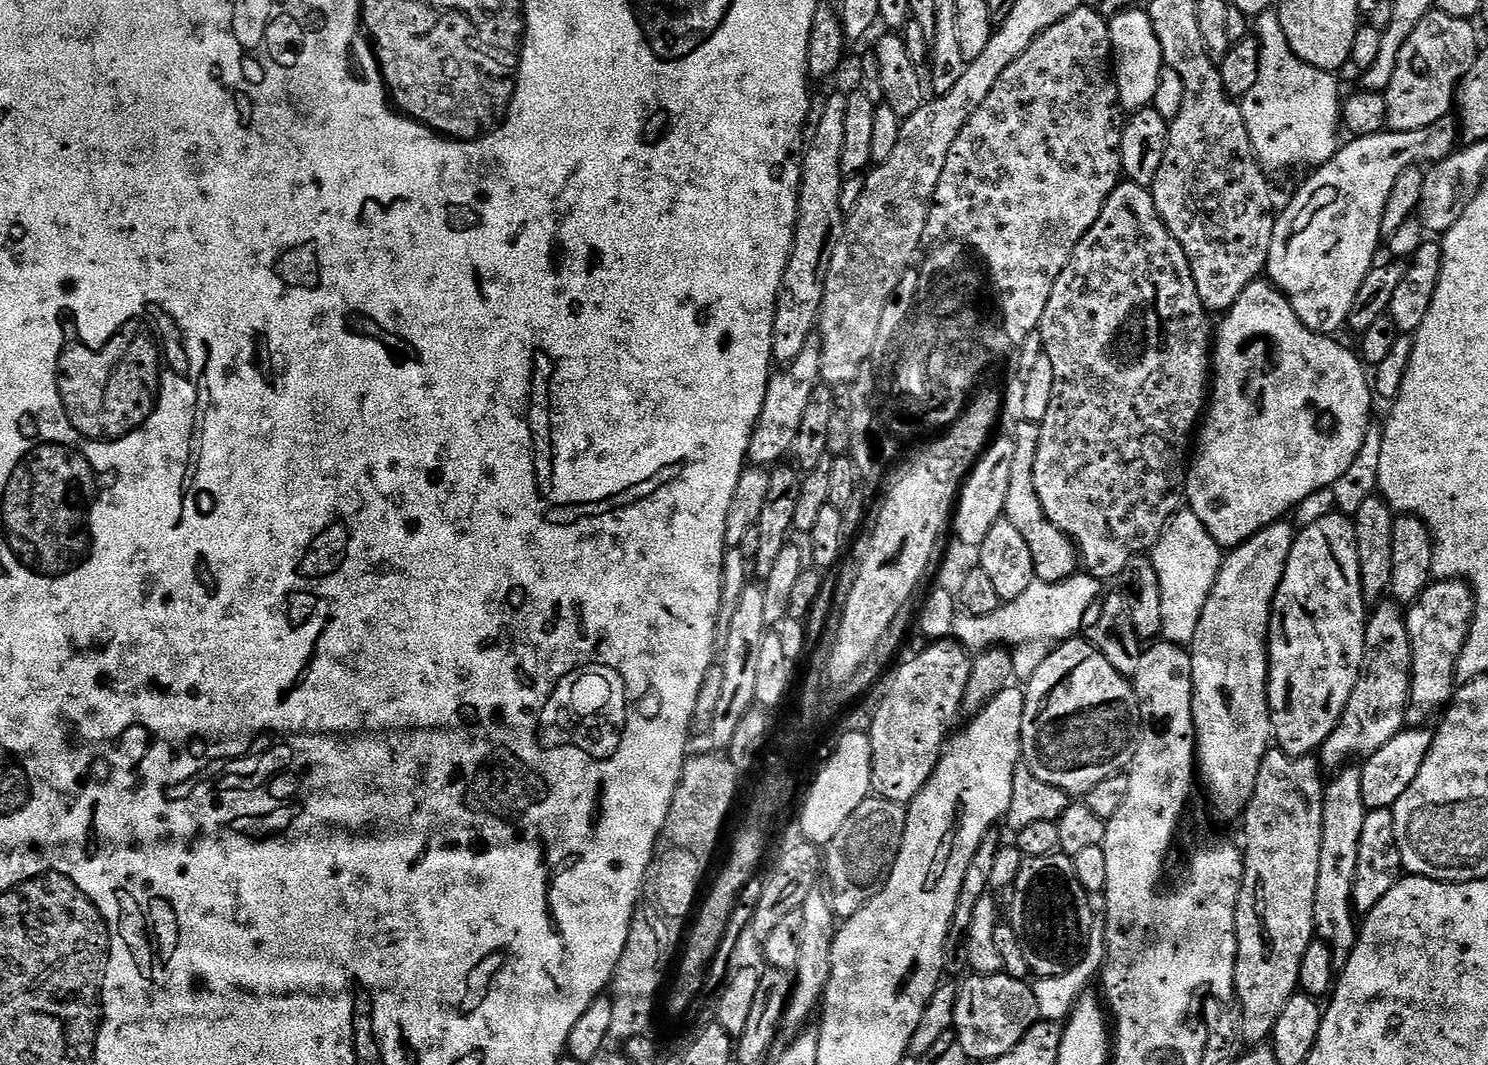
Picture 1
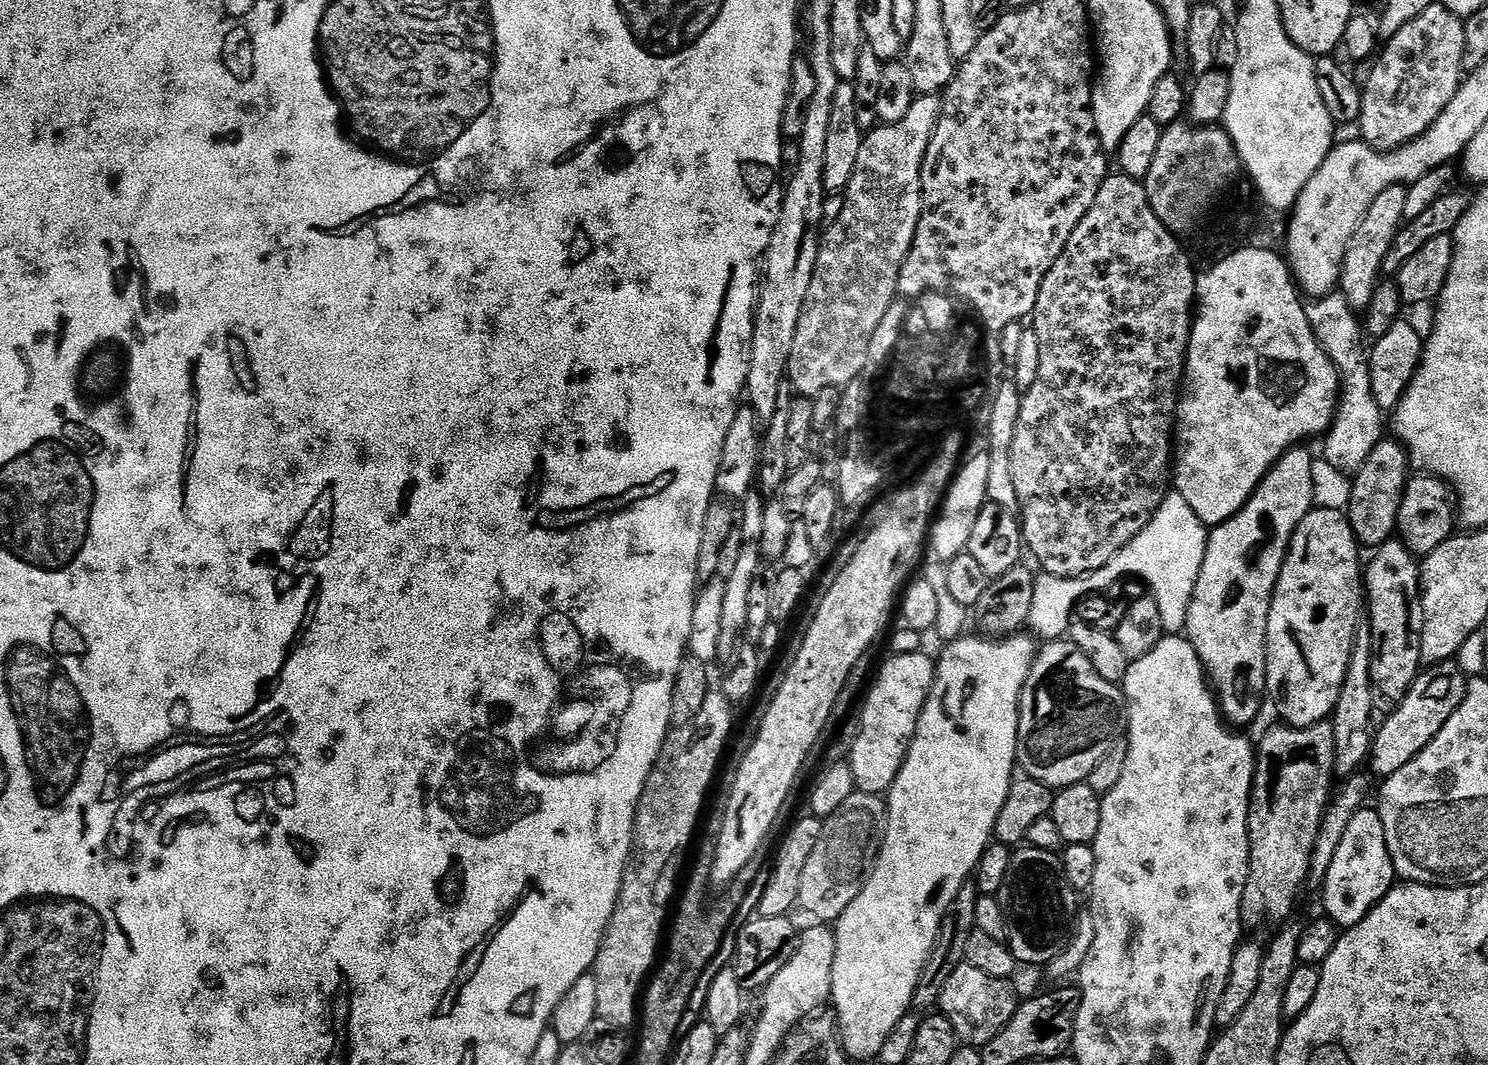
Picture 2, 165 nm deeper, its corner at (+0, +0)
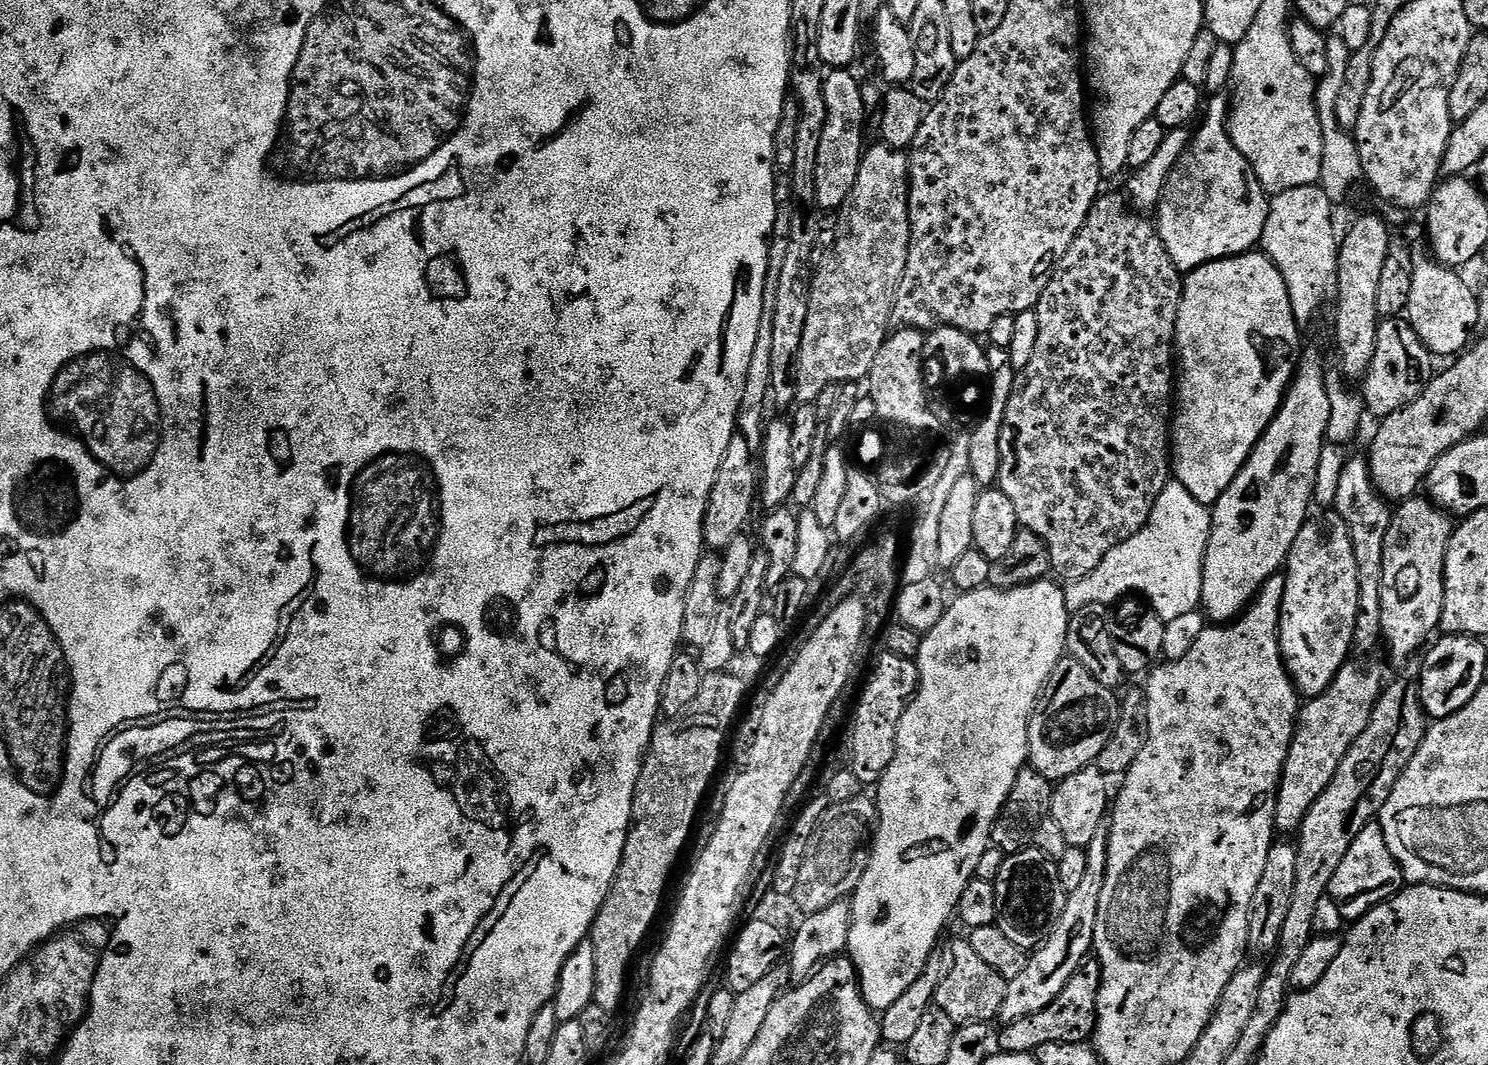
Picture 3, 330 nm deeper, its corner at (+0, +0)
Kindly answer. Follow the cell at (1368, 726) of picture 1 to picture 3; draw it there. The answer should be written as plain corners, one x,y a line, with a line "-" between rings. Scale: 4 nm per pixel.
1424,498
1399,501
1390,513
1388,528
1384,532
1380,562
1380,589
1378,590
1378,602
1382,610
1380,635
1383,643
1385,645
1388,643
1390,659
1408,660
1416,651
1419,653
1425,647
1426,641
1433,635
1431,632
1435,633
1439,629
1444,545
1452,534
1453,525
1448,524
1449,517
1443,511

